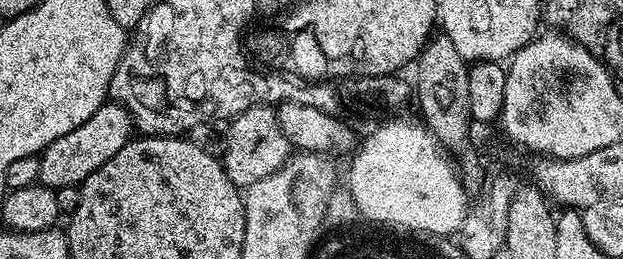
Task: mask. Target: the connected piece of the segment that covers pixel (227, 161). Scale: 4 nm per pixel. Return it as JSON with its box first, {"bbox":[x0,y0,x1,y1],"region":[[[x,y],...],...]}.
{"bbox":[221,104,293,189],"region":[[[263,104],[247,109],[234,116],[228,124],[225,135],[225,149],[221,154],[221,162],[226,175],[235,187],[246,189],[249,185],[272,175],[284,166],[292,154],[293,148],[280,127],[278,112],[274,106]]]}

